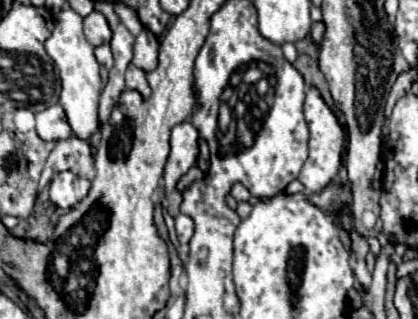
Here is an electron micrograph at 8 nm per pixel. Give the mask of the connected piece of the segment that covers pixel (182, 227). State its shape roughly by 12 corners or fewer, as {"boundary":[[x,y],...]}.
{"boundary":[[188,215],[176,217],[180,243],[188,243],[194,233],[194,221]]}

